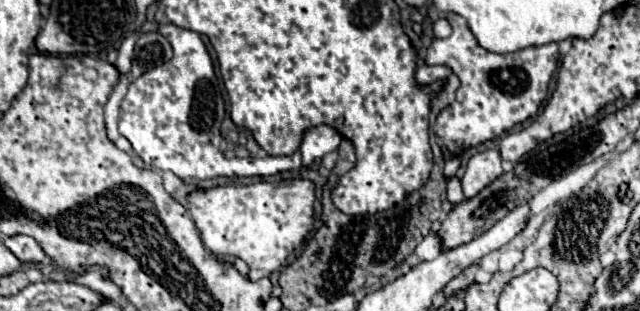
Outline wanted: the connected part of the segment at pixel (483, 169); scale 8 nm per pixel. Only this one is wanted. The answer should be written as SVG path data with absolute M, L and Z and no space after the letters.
M498 150L478 152L468 160L466 174L462 176L462 192L466 200L474 198L482 188L486 188L490 182L494 182L494 178L502 174L500 162L502 160Z

